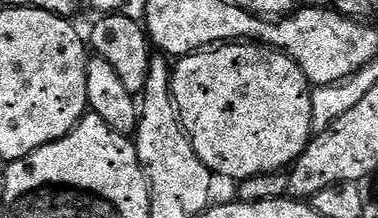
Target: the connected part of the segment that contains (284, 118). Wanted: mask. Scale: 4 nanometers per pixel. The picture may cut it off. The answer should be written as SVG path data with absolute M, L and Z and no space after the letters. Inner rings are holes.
M225 43L219 47L209 47L201 52L192 53L189 57L179 58L175 62L172 71L172 98L176 104L176 109L180 113L180 123L184 126L198 159L211 169L217 178L233 177L233 182L239 183L250 179L254 175L263 173L279 173L287 170L292 162L298 160L302 151L312 140L314 130L312 128L312 91L313 86L306 79L306 75L286 54L270 49L267 45L259 43Z

